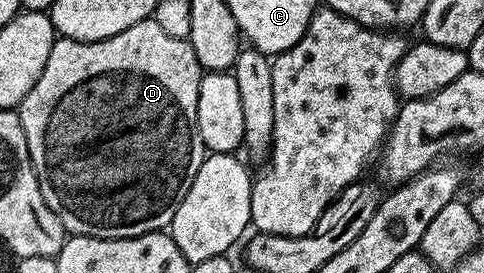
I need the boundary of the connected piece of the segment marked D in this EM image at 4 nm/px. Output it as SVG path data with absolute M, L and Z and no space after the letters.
M154 18L137 22L129 26L129 30L121 30L121 34L113 34L104 40L56 39L53 50L49 50L49 62L45 62L45 70L41 78L37 78L37 86L33 86L29 94L25 94L17 111L31 165L41 186L41 194L49 210L57 214L68 233L112 240L157 232L170 225L173 214L177 214L177 206L181 206L181 198L189 194L189 186L193 186L193 178L197 178L197 170L201 170L201 162L205 155L203 139L197 130L197 98L199 83L203 81L204 75L204 69L200 68L197 62L197 54L193 54L191 43L186 39L173 38L170 34L165 34L165 30L157 26Z

